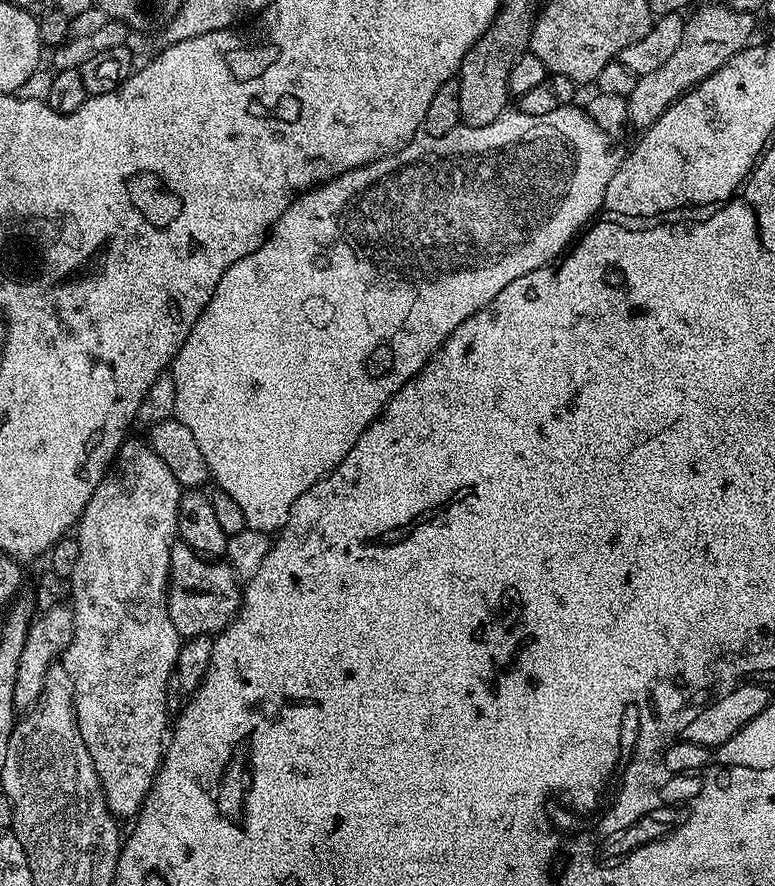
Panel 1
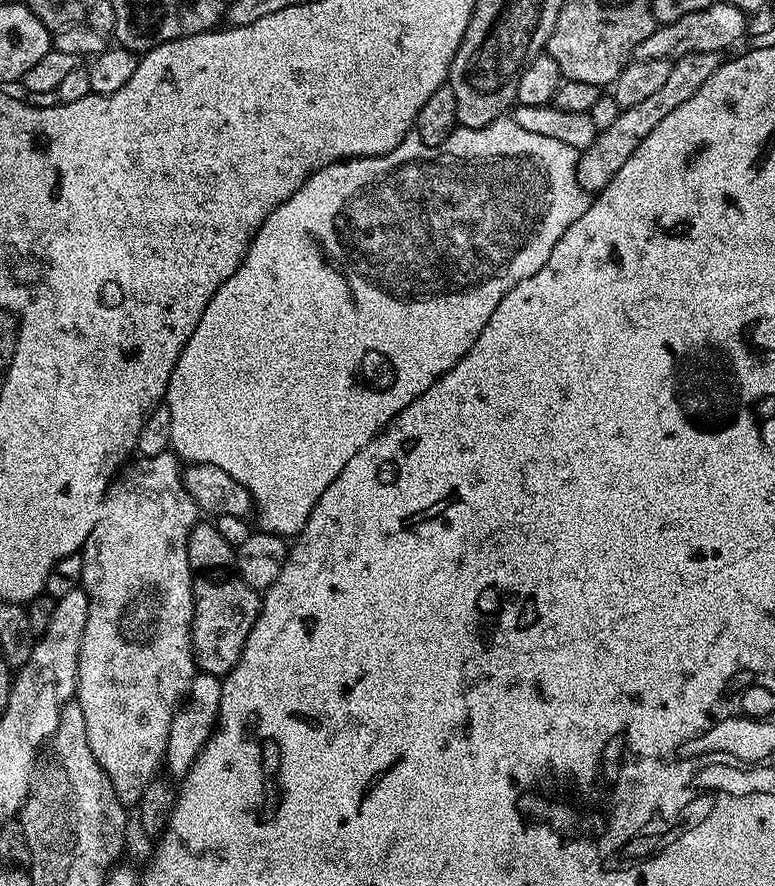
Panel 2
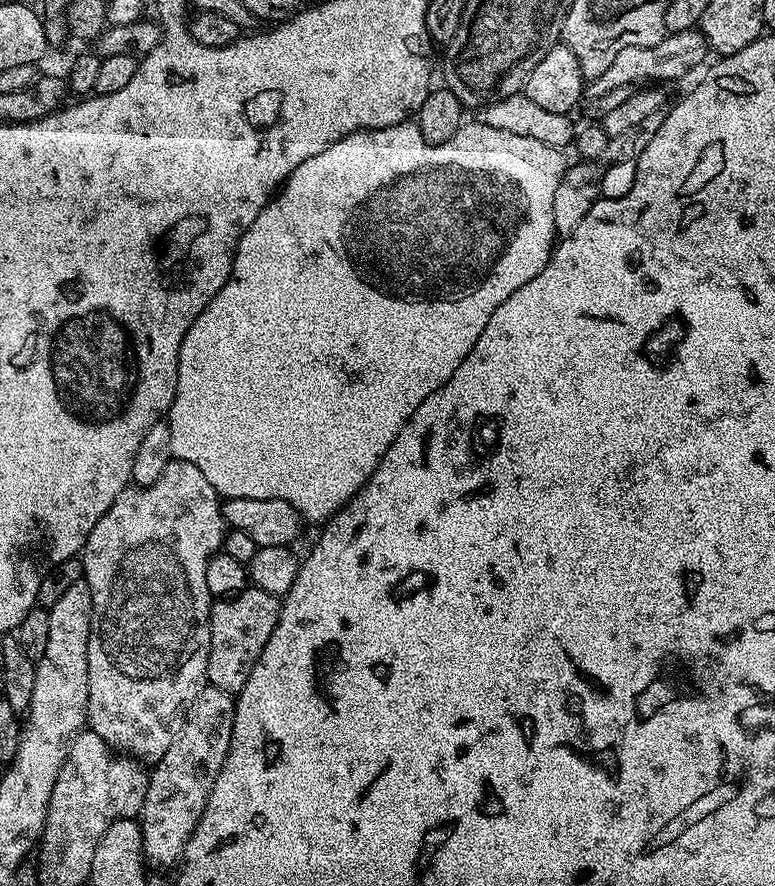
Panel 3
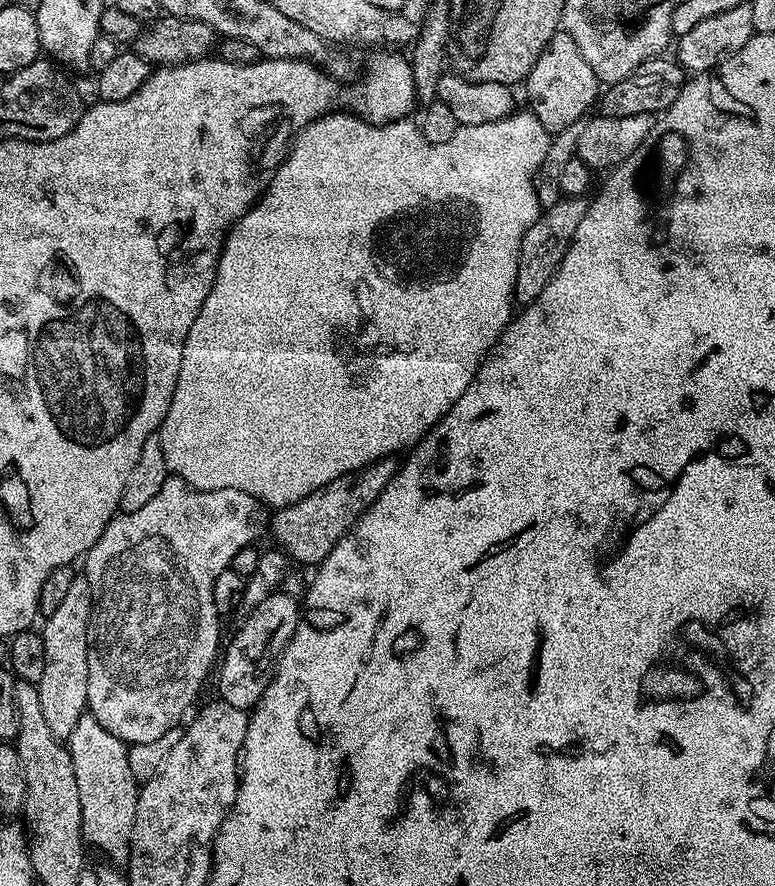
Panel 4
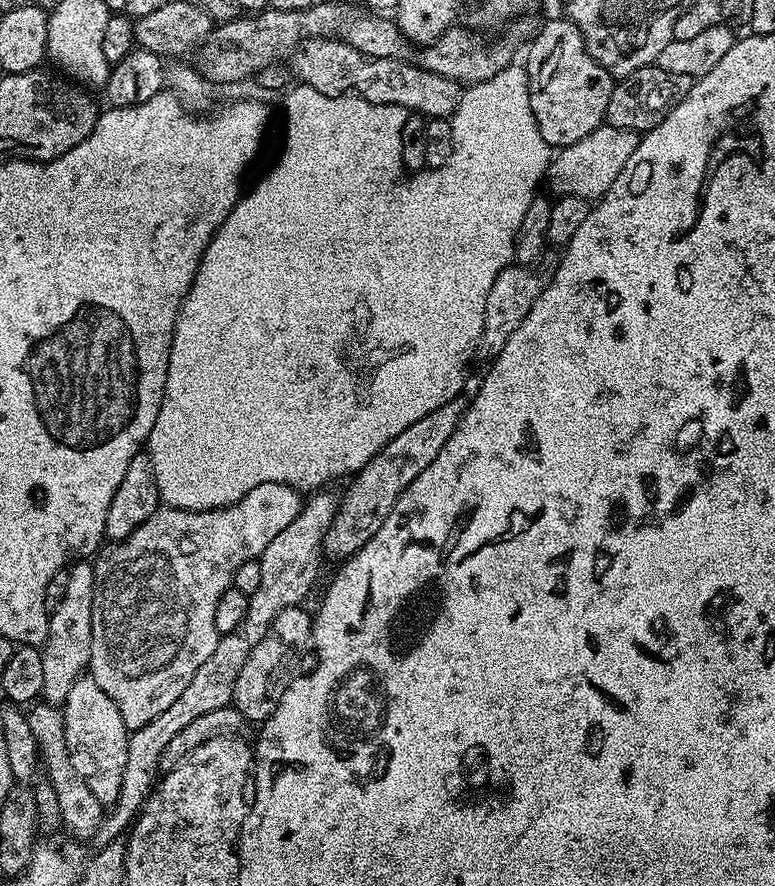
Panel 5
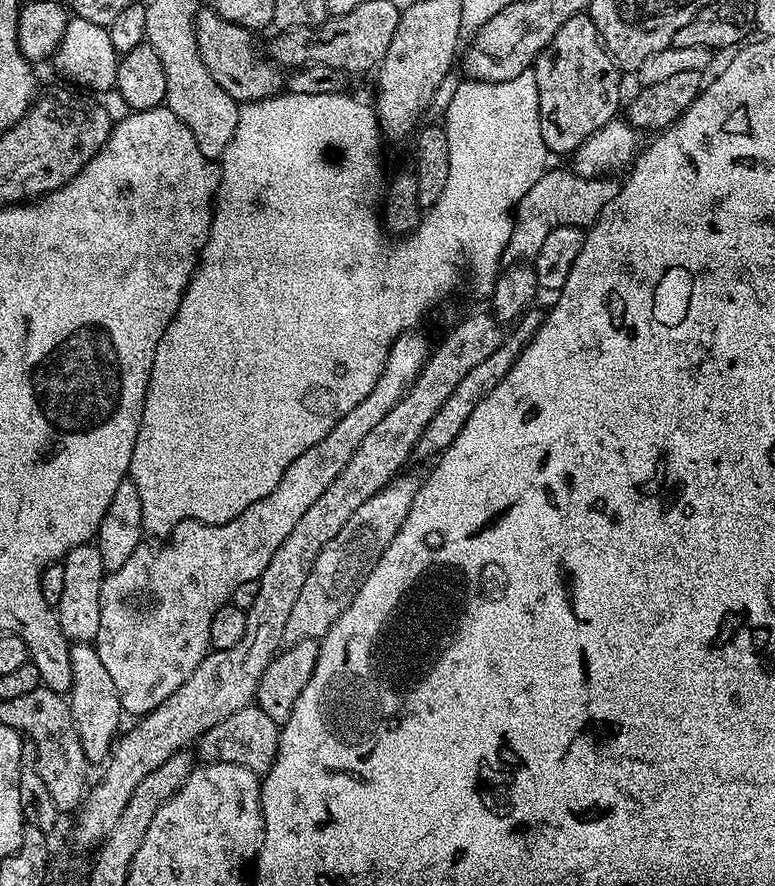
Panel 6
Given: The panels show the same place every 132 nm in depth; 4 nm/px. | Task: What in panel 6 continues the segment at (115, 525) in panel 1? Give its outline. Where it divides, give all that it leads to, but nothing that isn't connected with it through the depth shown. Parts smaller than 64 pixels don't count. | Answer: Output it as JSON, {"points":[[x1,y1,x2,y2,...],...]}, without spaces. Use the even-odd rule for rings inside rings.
{"points":[[409,330,401,334,388,348,388,357,378,382,374,382,374,390,370,390,370,394,366,394,366,398,362,398,362,402,358,402,350,414,343,416,330,430,330,434,322,438,322,442,298,454,298,458,286,466,278,486,274,486,266,498,254,502,242,510,238,518,225,524,203,524,197,520,178,522,178,526,174,526,174,530,163,542,140,543,134,554,130,554,130,558,118,566,118,570,105,575,100,595,102,622,98,622,94,646,98,650,98,658,102,658,110,679,114,681,121,709,127,715,129,712,132,718,145,716,166,698,170,698,170,694,174,694,174,690,178,690,178,686,182,686,182,682,194,674,196,667,210,651,210,618,214,618,223,604,231,601,234,589,241,582,259,580,266,566,270,566,270,558,274,558,278,546,286,542,286,537,301,520,302,514,306,514,306,510,310,510,310,506,314,506,314,502,326,494,326,486,330,486,330,482,342,474,342,466,354,458,354,450,358,450,362,438,366,438,366,434,370,434,370,430,374,430,374,426,378,426,378,422,382,422,388,411,407,394,408,387,424,369,429,355,430,343,420,330]]}

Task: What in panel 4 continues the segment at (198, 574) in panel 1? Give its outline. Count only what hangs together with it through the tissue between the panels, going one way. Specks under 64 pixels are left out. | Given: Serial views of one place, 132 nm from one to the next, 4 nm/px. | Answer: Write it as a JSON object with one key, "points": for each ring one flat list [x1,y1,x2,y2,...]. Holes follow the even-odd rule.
{"points":[[277,590,271,592,265,600,259,601,249,612,252,613,241,622,240,629,232,636,232,641,229,644,227,641,218,660,219,699,230,702,230,706,238,706,245,710,255,708,256,703,262,698,277,660,300,624,302,608,297,597,287,596,282,590]]}

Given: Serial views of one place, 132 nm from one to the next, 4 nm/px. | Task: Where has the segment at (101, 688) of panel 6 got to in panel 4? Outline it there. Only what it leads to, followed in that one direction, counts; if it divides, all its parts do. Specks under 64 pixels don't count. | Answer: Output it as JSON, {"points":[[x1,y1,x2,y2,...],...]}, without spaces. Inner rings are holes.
{"points":[[85,714,78,726,66,737,68,753,74,762,74,778,78,778,78,798,82,802,82,832,85,841,116,866,127,865,128,848,132,844,132,827,140,788,128,757,129,745,120,740,98,718]]}

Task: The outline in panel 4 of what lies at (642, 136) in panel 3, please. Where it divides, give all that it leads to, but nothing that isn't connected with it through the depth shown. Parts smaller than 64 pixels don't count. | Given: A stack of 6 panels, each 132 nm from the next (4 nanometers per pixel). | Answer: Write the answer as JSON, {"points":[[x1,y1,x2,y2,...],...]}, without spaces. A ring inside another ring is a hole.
{"points":[[564,196,554,206,543,209,537,218,526,230,526,234,520,243,520,253,516,263,516,290,514,300,517,305,529,304,554,278,570,242,574,238,574,230,578,230,578,222,588,212,589,201,579,196]]}

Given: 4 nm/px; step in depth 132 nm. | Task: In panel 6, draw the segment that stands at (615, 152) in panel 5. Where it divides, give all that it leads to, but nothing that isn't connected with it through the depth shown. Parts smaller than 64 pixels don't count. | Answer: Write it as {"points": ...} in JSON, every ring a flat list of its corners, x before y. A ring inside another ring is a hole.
{"points":[[549,167,517,204,512,222,512,237,506,253,509,261,531,261,538,254,538,250,542,250,542,242,556,228,574,226,587,229,595,224,602,210,618,194,621,186,619,179,586,178,567,167,564,168]]}

